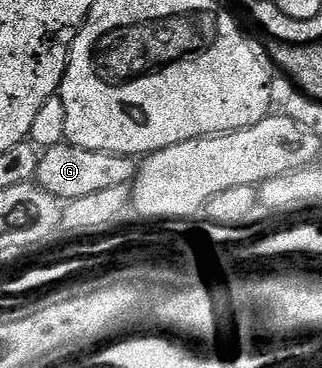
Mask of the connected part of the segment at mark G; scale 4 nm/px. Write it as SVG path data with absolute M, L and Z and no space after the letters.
M64 141L44 147L37 160L35 182L55 199L72 200L83 196L95 196L95 192L117 192L120 191L120 186L128 187L137 177L138 165L138 159L127 154L91 152L87 148L79 148Z

